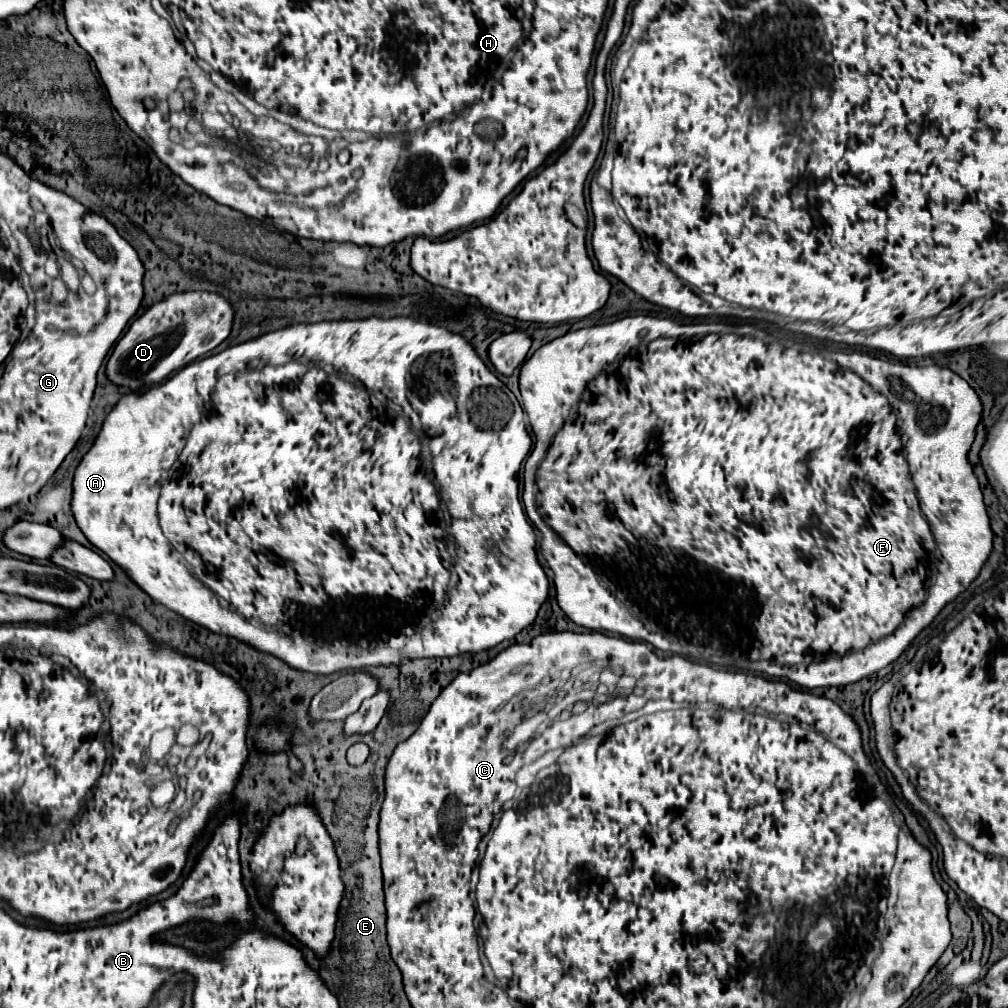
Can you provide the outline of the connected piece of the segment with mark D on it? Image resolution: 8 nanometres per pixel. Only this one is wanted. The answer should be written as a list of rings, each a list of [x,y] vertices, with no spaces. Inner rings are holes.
[[[184,291],[152,305],[142,317],[134,319],[128,333],[118,341],[108,359],[106,375],[112,383],[140,389],[148,383],[164,381],[172,371],[186,367],[204,353],[218,347],[232,331],[234,307],[212,291]]]

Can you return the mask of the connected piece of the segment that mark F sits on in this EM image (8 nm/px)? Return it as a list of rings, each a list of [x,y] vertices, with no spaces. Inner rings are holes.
[[[638,314],[626,316],[608,325],[594,325],[570,331],[542,345],[522,365],[519,389],[522,393],[522,407],[528,413],[536,439],[534,449],[524,464],[522,502],[530,521],[540,531],[542,557],[554,571],[558,605],[574,623],[582,627],[618,633],[626,639],[650,643],[664,653],[684,655],[694,661],[708,661],[720,667],[740,671],[760,671],[768,677],[786,677],[796,685],[808,689],[848,685],[896,661],[910,645],[910,641],[936,619],[942,607],[968,589],[968,585],[978,577],[982,565],[986,563],[992,551],[994,533],[990,529],[990,517],[984,505],[984,495],[980,491],[978,479],[972,475],[972,465],[968,461],[968,449],[974,443],[976,427],[982,419],[982,401],[958,373],[946,367],[894,365],[864,353],[852,353],[852,369],[848,369],[840,367],[836,361],[822,357],[816,351],[804,351],[802,345],[778,341],[752,327],[728,327],[726,331],[722,331],[720,323],[682,325],[669,317],[658,318],[651,314]],[[884,395],[890,399],[890,403],[894,403],[898,415],[888,403],[888,399],[884,399]],[[902,441],[906,441],[908,457],[904,457]],[[572,549],[578,555],[590,555],[588,561],[582,561]],[[814,663],[816,667],[798,667]]]

